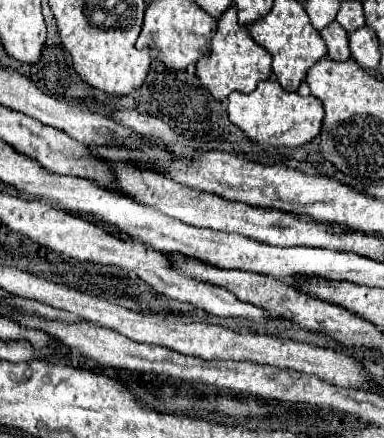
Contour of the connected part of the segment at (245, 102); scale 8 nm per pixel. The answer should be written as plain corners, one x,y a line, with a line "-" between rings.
263,80
251,94
233,92
227,98
229,120
239,126
251,140
257,140
261,148
269,146
303,146
311,142
321,128
323,120
323,104
315,96
301,96
299,92
287,92
277,84
277,80

